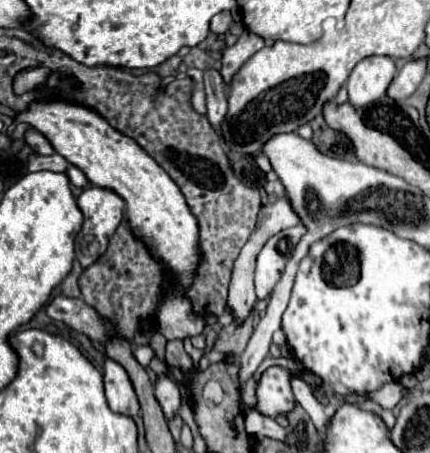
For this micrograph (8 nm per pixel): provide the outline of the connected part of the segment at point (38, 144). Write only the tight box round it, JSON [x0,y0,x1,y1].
[25,130,55,156]

